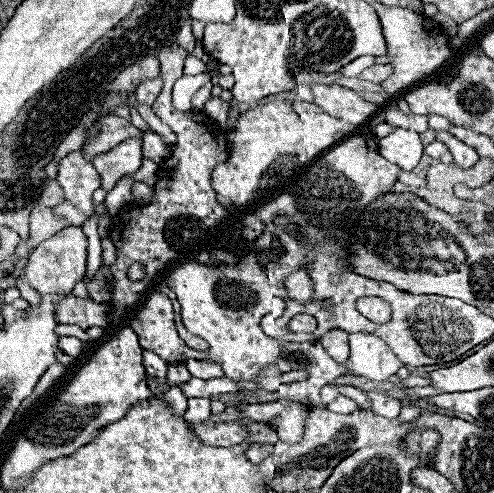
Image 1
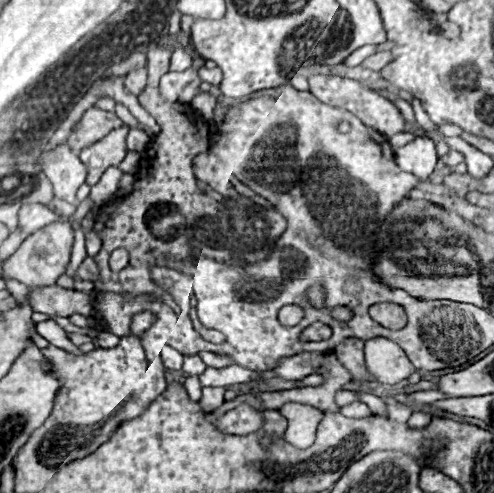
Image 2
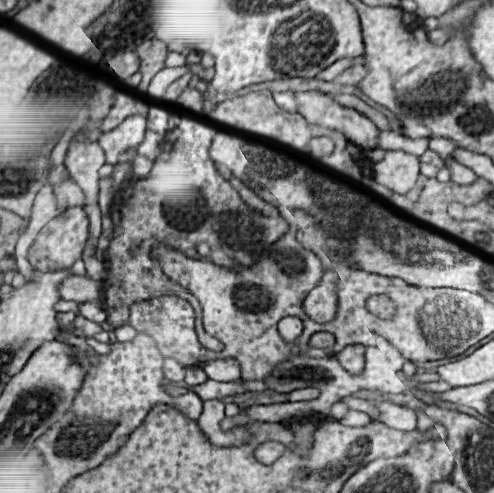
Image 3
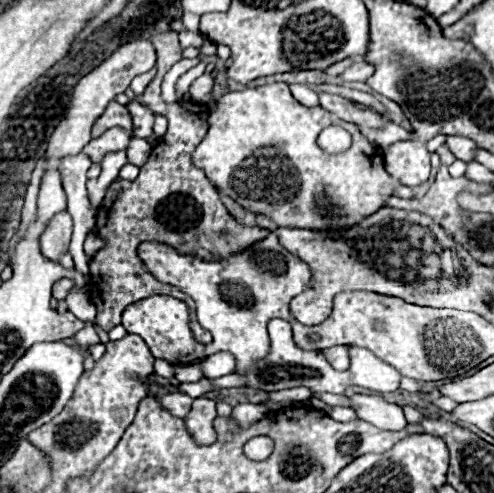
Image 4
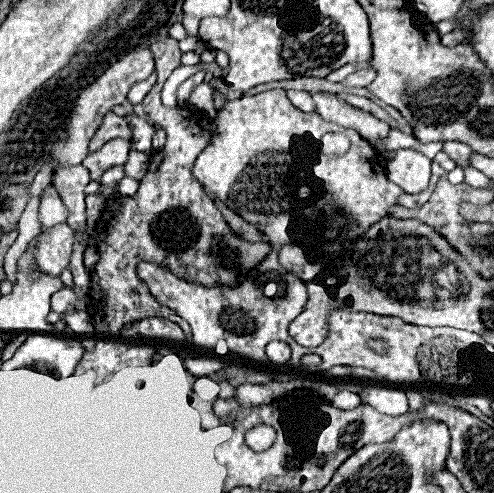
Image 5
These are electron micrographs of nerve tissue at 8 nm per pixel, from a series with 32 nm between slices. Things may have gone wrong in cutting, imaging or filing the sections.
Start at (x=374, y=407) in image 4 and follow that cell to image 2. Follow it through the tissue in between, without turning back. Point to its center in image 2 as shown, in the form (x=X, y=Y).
(x=401, y=413)

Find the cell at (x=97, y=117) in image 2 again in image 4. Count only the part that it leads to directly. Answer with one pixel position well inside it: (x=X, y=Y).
(x=116, y=117)

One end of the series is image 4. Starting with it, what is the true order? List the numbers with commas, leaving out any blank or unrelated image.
4, 5, 3, 1, 2

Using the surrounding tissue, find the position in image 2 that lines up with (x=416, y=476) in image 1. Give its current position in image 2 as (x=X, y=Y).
(x=426, y=479)

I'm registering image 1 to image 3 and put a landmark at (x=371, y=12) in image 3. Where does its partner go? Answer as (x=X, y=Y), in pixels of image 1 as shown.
(x=391, y=13)

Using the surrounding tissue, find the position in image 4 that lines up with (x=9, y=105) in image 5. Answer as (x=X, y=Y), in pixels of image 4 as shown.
(x=10, y=91)

